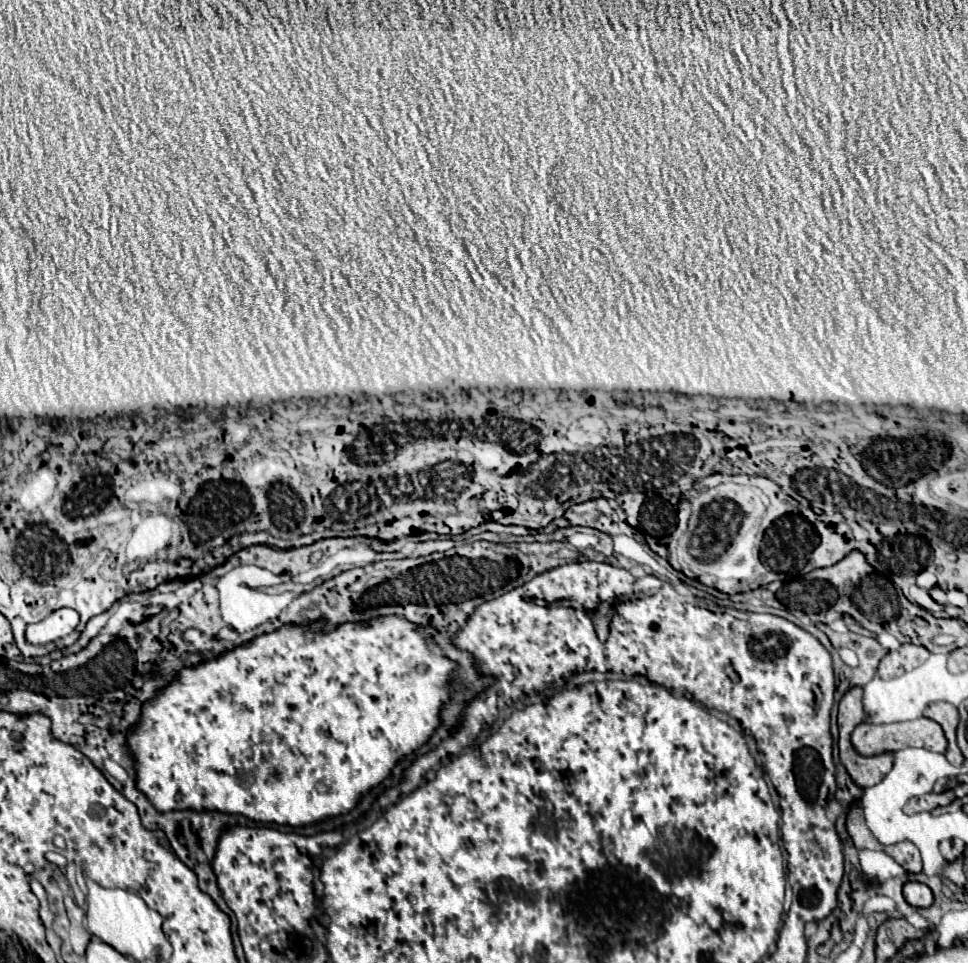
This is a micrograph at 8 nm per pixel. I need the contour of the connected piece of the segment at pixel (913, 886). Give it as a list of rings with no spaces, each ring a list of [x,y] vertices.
[[[906,883],[904,885],[904,899],[918,909],[926,909],[932,907],[934,903],[934,895],[930,893],[930,889],[922,883]]]

